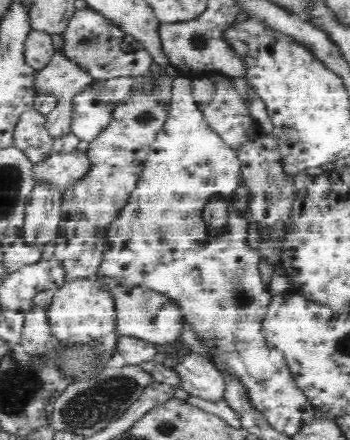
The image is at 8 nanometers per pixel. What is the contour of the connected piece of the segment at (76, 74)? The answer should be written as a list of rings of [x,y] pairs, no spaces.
[[[59,51],[43,69],[38,70],[36,88],[40,93],[46,91],[55,97],[71,98],[94,80],[84,65]]]

